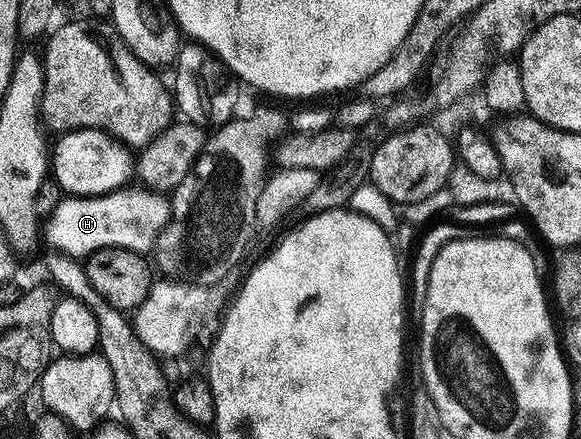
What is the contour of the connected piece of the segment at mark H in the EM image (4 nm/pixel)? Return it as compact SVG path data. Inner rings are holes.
M126 185L120 187L118 191L109 191L105 195L62 197L55 205L54 211L44 220L44 242L49 242L54 247L52 249L54 252L74 257L88 257L92 251L98 251L104 247L126 247L142 253L152 252L153 246L157 244L159 233L169 220L171 203L160 190L150 189L145 185L133 186Z

